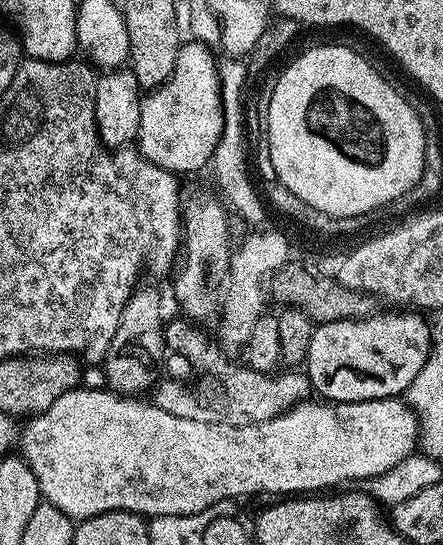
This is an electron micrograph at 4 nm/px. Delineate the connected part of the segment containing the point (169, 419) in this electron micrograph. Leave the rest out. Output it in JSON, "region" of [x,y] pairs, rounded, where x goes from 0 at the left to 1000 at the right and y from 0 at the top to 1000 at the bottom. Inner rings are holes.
{"region":[[[192,706],[176,708],[172,714],[142,721],[142,728],[133,728],[133,736],[124,736],[102,754],[95,754],[88,761],[77,761],[63,771],[65,776],[56,783],[56,793],[47,798],[47,820],[52,829],[52,840],[70,861],[70,868],[79,868],[79,883],[88,883],[88,897],[93,899],[93,912],[99,921],[124,927],[124,934],[142,934],[142,941],[151,941],[151,949],[167,956],[181,956],[185,952],[203,952],[214,949],[223,941],[242,941],[244,938],[293,938],[307,945],[325,945],[330,949],[343,949],[350,945],[438,945],[440,941],[458,941],[476,927],[485,927],[494,919],[512,919],[515,916],[528,919],[544,919],[551,908],[616,908],[607,912],[670,912],[682,905],[734,905],[745,897],[767,895],[772,890],[797,890],[804,879],[810,883],[833,881],[849,872],[874,868],[878,861],[889,861],[901,853],[905,846],[921,839],[921,835],[935,833],[946,820],[946,778],[941,774],[941,761],[926,750],[923,741],[914,738],[912,730],[889,728],[883,732],[840,732],[837,736],[801,736],[799,739],[756,739],[749,741],[740,736],[682,736],[661,745],[648,758],[639,758],[630,765],[612,765],[612,772],[585,772],[576,780],[512,780],[510,776],[460,776],[458,772],[431,772],[422,765],[395,765],[395,758],[386,758],[377,750],[359,750],[341,736],[330,736],[318,728],[293,728],[289,725],[269,725],[262,717],[248,717],[244,714],[230,714],[230,717],[199,717]]]}

